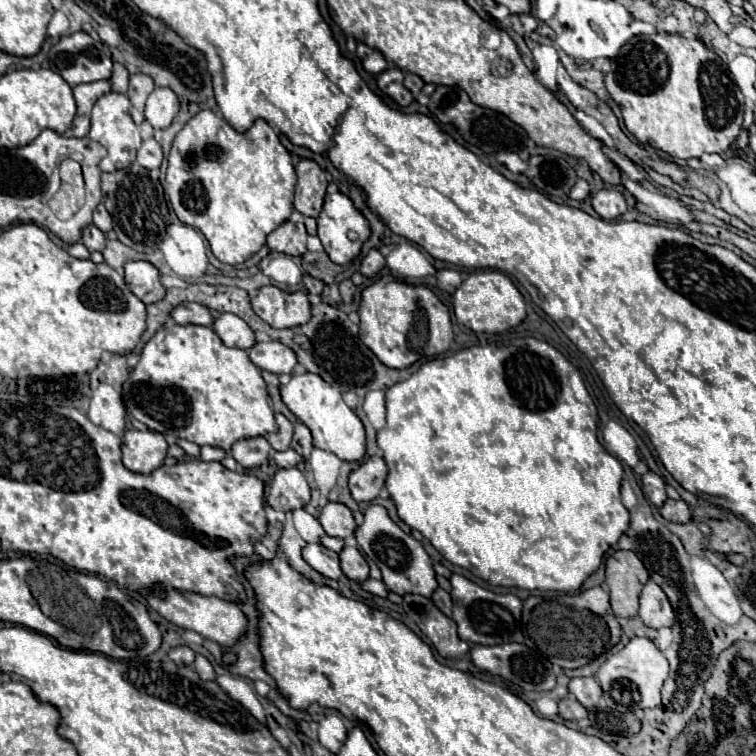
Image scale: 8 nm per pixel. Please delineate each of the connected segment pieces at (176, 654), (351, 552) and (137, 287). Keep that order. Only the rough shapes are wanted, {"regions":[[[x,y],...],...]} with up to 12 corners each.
{"regions":[[[176,646],[168,656],[176,664],[192,664],[194,650],[190,646]],[[344,546],[340,566],[354,582],[368,578],[368,564],[358,548]],[[150,262],[124,264],[130,292],[144,304],[166,294]]]}

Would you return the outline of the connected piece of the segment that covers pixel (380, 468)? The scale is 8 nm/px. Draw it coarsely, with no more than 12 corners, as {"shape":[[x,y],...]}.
{"shape":[[370,456],[348,478],[356,502],[372,502],[384,488],[384,458]]}

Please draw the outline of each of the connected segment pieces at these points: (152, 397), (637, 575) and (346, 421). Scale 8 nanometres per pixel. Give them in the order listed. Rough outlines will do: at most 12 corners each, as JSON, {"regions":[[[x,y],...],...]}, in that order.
{"regions":[[[170,324],[122,384],[150,430],[230,452],[276,430],[266,382]],[[634,552],[606,558],[616,618],[638,614],[648,572]],[[292,374],[282,402],[316,448],[362,460],[360,418],[318,374]]]}

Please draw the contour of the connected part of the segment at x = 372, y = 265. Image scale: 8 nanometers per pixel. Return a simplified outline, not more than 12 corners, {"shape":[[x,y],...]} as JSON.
{"shape":[[370,250],[362,260],[364,276],[372,278],[384,268],[384,256]]}

